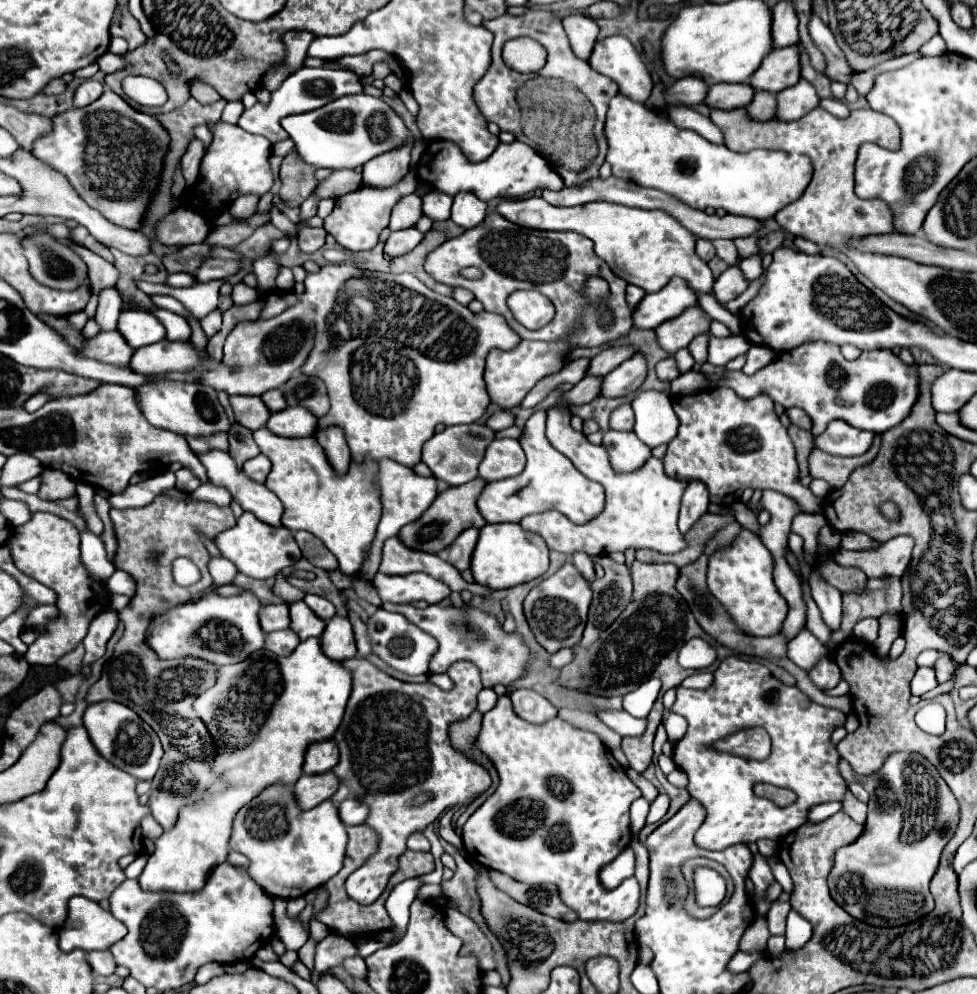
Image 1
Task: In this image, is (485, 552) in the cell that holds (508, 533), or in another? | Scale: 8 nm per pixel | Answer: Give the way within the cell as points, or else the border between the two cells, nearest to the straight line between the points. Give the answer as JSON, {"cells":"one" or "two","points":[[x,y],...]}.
{"cells":"one","points":[[495,545]]}

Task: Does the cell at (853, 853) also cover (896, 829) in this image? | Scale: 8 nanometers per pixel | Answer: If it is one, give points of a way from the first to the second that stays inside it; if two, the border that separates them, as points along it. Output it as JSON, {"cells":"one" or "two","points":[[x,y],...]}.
{"cells":"one","points":[[874,842]]}

